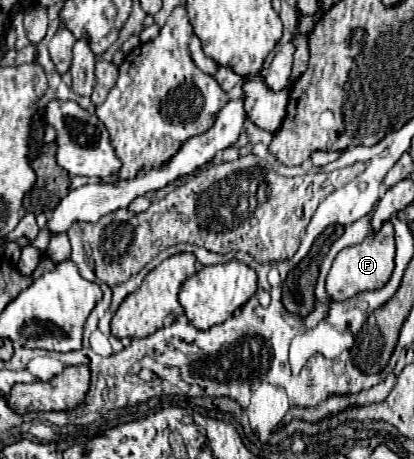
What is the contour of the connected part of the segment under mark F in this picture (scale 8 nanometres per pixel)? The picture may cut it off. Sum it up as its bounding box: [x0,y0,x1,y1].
[326,221,394,301]

